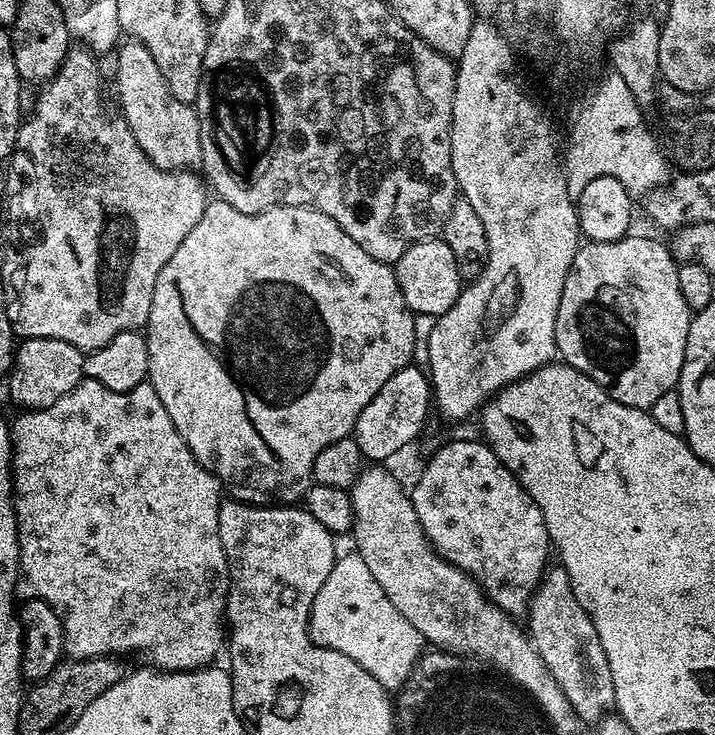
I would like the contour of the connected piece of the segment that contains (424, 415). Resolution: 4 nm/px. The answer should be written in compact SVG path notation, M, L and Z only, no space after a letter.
M409 366L398 370L370 398L370 406L358 414L354 438L360 447L361 457L370 459L372 462L388 462L391 456L396 456L420 431L428 420L428 404L430 408L430 380L423 367Z

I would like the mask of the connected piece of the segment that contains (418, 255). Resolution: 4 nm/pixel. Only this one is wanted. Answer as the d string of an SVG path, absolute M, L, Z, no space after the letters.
M429 238L411 244L406 254L396 260L394 271L402 298L406 298L406 306L416 316L437 317L446 314L446 310L450 310L450 306L454 306L460 297L460 263L454 258L454 250L450 250L442 238Z

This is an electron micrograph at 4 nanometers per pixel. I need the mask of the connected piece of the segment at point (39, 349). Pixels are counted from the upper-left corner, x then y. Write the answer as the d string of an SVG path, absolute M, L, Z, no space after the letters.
M27 338L19 341L12 357L12 367L7 373L8 392L16 404L21 404L21 409L35 410L54 406L62 394L70 394L74 386L85 379L84 375L85 353L80 349L70 346L70 342L62 342L58 338Z

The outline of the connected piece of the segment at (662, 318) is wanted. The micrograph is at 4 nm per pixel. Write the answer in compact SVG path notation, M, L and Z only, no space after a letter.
M635 234L626 235L614 242L584 242L574 254L570 274L566 274L566 286L562 286L562 302L558 302L558 322L556 323L556 350L562 357L563 363L574 366L582 374L598 382L618 402L631 408L651 410L654 402L662 398L662 394L673 391L680 383L680 371L686 354L686 338L690 334L693 315L692 309L686 306L686 298L682 298L681 288L678 287L678 261L672 255L667 243L659 244L648 236L635 236Z

